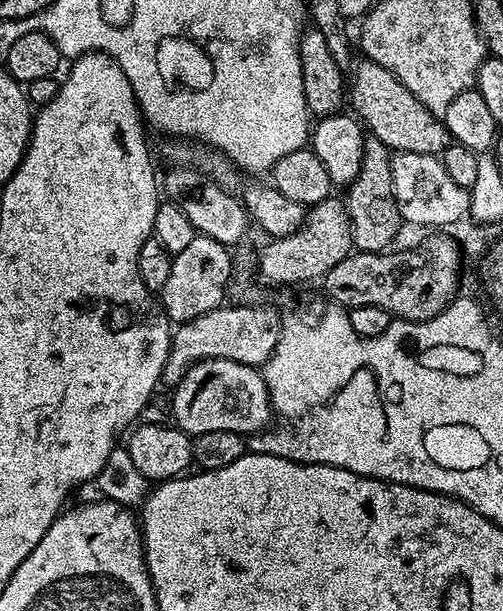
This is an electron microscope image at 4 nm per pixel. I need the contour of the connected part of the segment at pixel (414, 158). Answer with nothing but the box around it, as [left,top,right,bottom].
[390,152,469,228]

